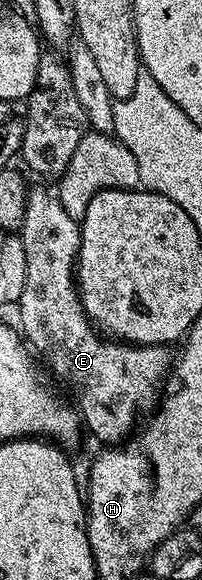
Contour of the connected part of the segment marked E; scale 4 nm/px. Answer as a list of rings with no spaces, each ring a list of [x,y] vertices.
[[[32,188],[28,192],[21,230],[25,247],[25,287],[17,302],[17,325],[22,336],[33,346],[34,352],[45,362],[46,368],[71,388],[70,396],[81,414],[86,432],[88,429],[97,440],[107,441],[103,443],[119,443],[136,428],[135,409],[150,410],[160,400],[159,388],[167,373],[169,377],[173,369],[173,353],[171,357],[172,350],[166,345],[128,345],[114,339],[104,339],[91,324],[83,304],[79,302],[77,288],[79,227],[80,222],[74,221],[65,212],[65,207],[61,207],[58,196],[52,190],[50,193],[47,189]]]

